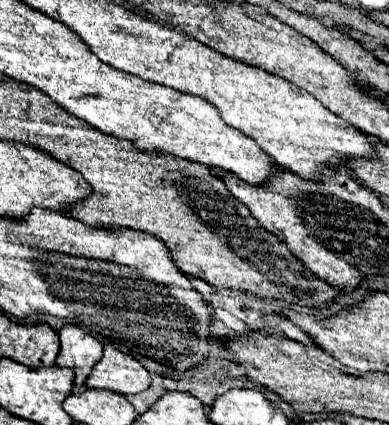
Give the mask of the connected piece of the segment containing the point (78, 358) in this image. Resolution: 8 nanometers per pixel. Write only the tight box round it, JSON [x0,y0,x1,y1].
[56,324,102,388]

